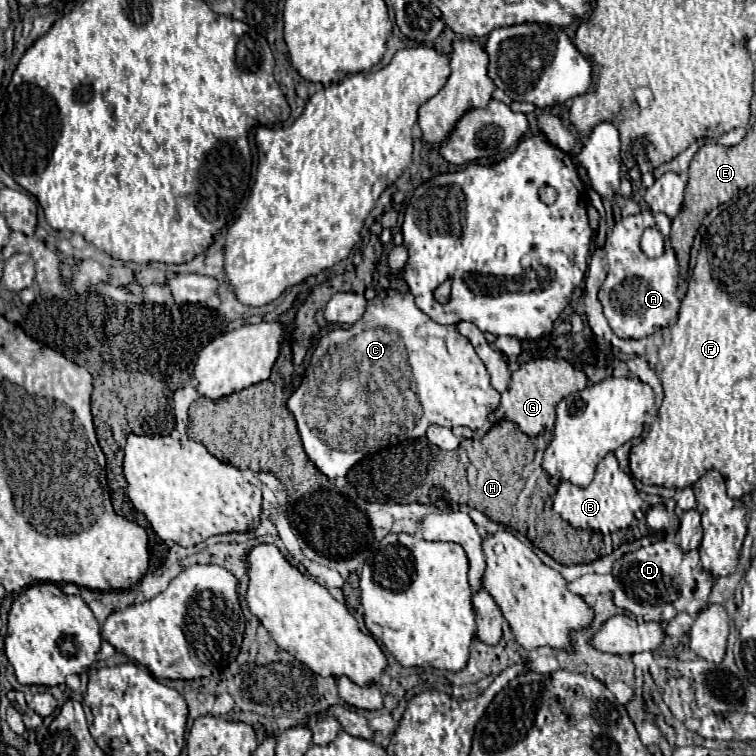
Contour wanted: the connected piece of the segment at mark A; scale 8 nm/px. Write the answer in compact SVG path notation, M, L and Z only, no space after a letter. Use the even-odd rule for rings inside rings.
M642 209L638 215L630 215L616 223L606 235L604 249L610 271L600 289L600 297L606 297L612 307L614 315L608 317L608 325L620 339L642 339L660 327L672 325L678 317L680 301L676 299L676 255L664 255L660 259L646 257L640 249L640 235L648 227L654 227L654 215L650 209Z

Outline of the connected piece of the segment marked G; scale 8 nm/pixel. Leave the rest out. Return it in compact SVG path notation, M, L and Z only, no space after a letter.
M532 359L512 373L508 389L502 393L500 407L494 411L494 421L508 419L516 423L526 435L538 435L554 425L556 405L560 399L586 387L586 375L574 369L564 359Z

